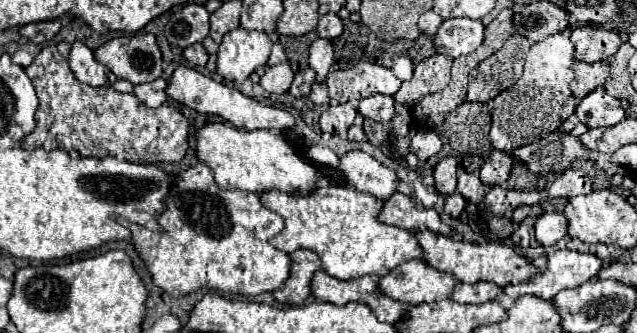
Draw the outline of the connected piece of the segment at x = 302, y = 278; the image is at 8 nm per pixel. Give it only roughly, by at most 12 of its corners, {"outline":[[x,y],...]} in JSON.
{"outline":[[315,251],[289,253],[291,271],[271,295],[303,305],[311,295],[311,275],[321,269]]}

